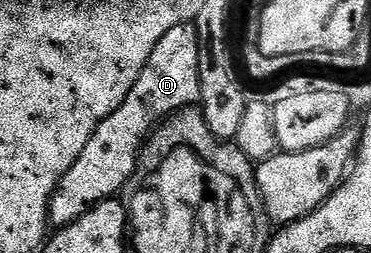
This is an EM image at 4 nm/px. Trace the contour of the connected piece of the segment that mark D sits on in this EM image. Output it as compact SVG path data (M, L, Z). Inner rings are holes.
M194 22L176 24L176 28L164 32L163 38L152 48L140 80L132 84L132 92L124 96L124 104L116 108L92 132L84 152L80 152L76 164L64 172L60 184L50 201L49 225L61 228L80 220L96 204L121 195L127 182L138 166L138 156L147 138L156 127L165 122L171 114L193 107L201 99L200 92L200 48L198 47L198 28Z

